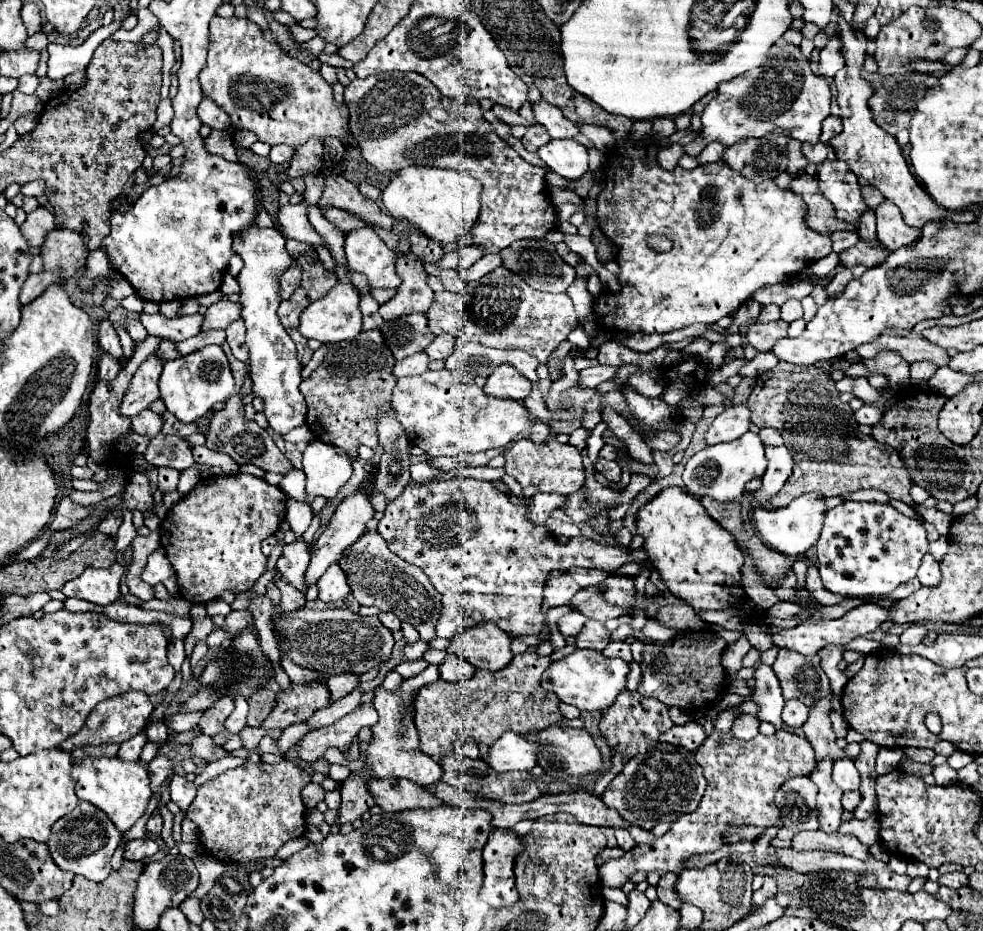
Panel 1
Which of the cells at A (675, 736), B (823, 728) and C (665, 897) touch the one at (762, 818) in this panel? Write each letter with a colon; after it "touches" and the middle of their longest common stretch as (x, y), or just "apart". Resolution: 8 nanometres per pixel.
A: touches (700, 745)
B: touches (812, 748)
C: touches (672, 872)

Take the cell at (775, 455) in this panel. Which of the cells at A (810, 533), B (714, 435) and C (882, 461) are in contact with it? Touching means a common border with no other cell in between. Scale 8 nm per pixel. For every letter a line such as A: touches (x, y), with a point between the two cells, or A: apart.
A: touches (761, 508)
B: apart
C: touches (788, 477)

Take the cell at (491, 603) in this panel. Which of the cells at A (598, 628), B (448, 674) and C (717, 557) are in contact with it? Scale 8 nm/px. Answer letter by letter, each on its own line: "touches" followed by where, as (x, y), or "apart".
A: apart
B: apart
C: touches (646, 554)

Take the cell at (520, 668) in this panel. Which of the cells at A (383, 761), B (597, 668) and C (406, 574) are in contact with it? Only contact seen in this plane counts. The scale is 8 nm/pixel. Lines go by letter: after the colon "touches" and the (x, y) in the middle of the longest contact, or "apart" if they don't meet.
A: touches (415, 726)
B: touches (544, 687)
C: apart

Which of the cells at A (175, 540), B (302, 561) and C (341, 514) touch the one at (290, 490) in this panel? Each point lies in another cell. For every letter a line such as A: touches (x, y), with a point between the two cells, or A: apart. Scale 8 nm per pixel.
A: touches (283, 492)
B: apart
C: apart

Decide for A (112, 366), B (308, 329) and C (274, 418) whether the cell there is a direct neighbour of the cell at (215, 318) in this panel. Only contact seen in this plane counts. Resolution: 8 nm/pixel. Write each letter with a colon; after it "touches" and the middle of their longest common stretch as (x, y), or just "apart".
A: apart
B: apart
C: touches (241, 310)

